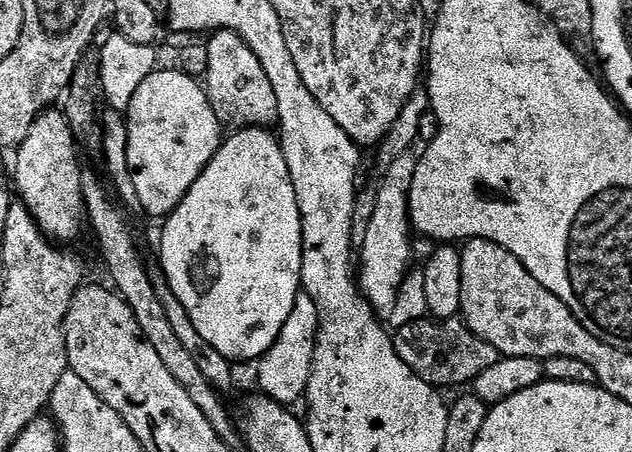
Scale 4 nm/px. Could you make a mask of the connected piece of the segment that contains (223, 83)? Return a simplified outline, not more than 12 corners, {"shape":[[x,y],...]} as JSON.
{"shape":[[235,31],[206,40],[205,90],[232,128],[270,128],[279,102]]}

